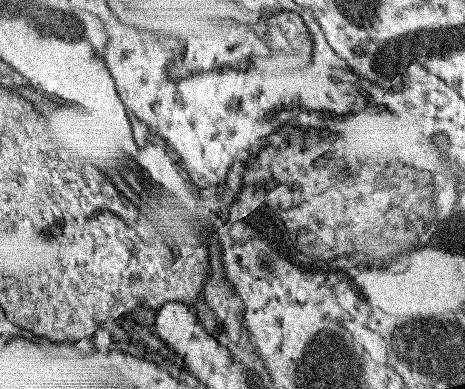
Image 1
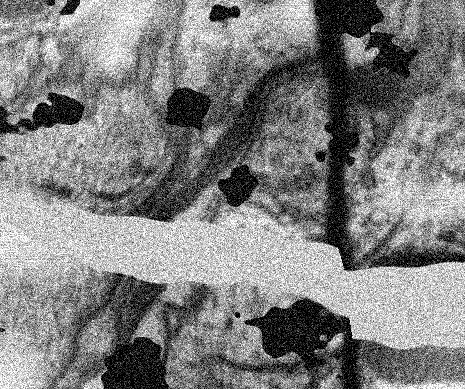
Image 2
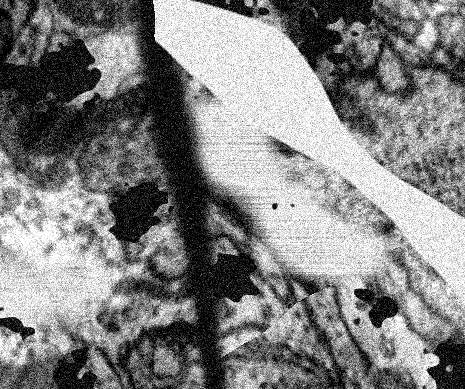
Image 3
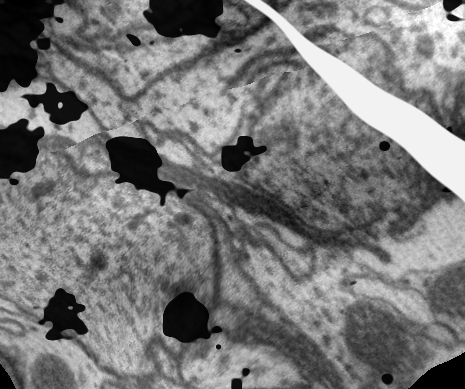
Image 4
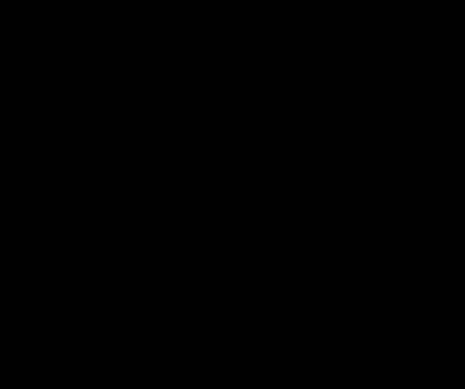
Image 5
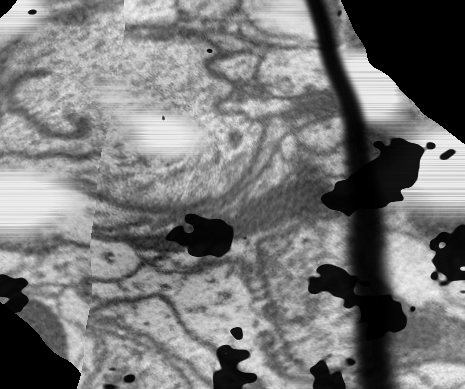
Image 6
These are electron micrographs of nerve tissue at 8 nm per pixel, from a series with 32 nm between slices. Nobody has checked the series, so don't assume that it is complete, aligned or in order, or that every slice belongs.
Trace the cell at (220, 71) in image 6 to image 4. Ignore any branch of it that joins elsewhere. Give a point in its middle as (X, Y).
(166, 364)

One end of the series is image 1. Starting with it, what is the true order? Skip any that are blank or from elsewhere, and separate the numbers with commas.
1, 2, 4, 3, 6

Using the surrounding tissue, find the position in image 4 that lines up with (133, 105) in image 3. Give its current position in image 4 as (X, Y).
(403, 212)

